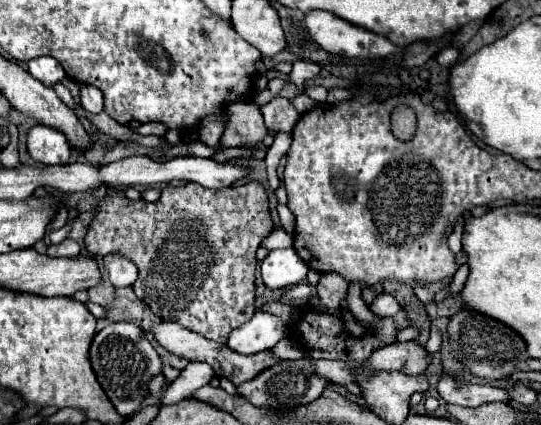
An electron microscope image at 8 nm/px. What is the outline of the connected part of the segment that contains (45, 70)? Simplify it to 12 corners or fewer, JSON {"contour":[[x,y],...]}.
{"contour":[[51,56],[29,60],[27,70],[45,86],[65,78],[61,64]]}

